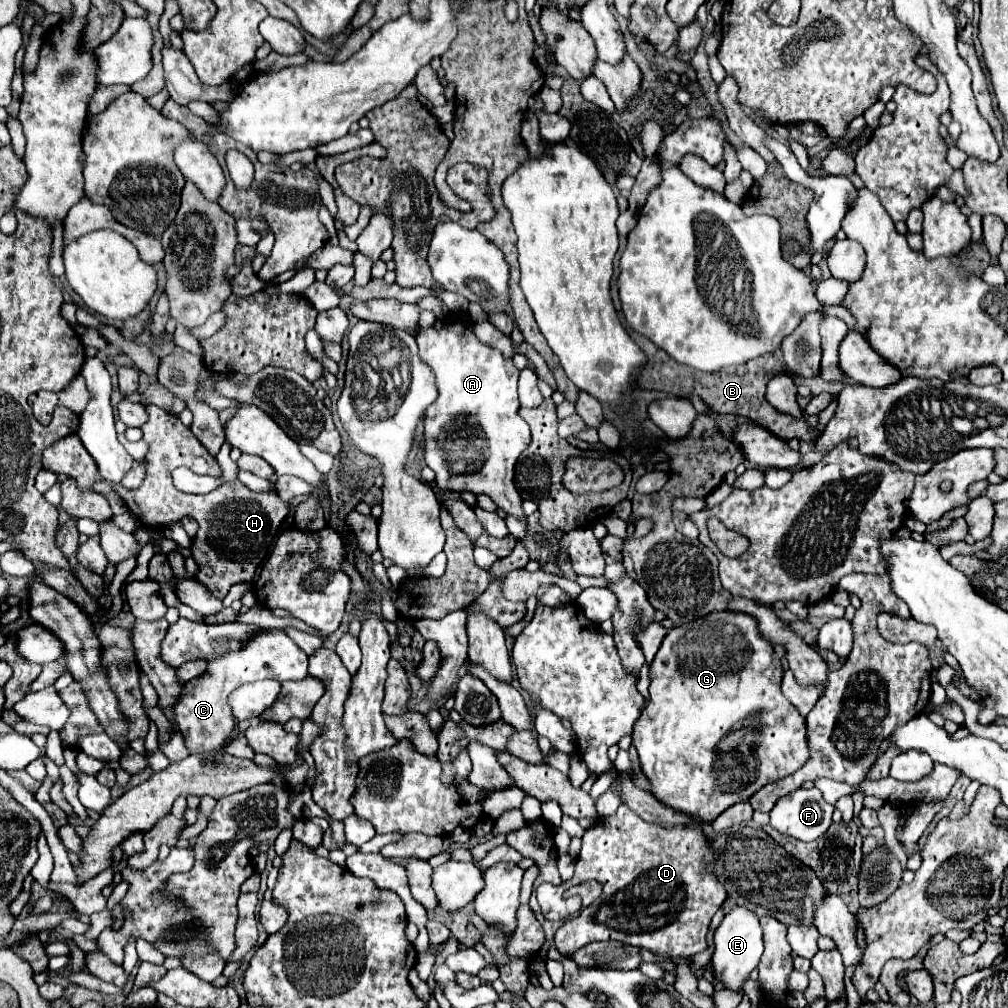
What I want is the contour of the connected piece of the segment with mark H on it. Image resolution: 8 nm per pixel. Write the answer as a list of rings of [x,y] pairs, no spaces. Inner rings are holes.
[[[147,405],[149,419],[141,427],[143,439],[149,443],[149,453],[145,457],[147,473],[139,489],[129,491],[123,501],[131,513],[149,527],[161,527],[179,521],[183,515],[193,517],[199,523],[195,545],[191,555],[197,563],[195,579],[201,581],[217,599],[223,599],[231,585],[251,581],[257,567],[267,559],[277,531],[287,517],[291,505],[283,501],[275,491],[251,491],[241,481],[225,481],[219,489],[207,495],[189,495],[173,487],[173,469],[179,465],[189,467],[195,473],[221,477],[221,467],[215,457],[199,443],[199,439],[185,427],[177,415],[163,411],[157,405]]]

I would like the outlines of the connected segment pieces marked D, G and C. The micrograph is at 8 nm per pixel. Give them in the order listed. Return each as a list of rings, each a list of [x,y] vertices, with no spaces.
[[[627,805],[619,807],[619,811],[611,817],[601,817],[597,823],[593,823],[585,831],[583,847],[575,863],[575,875],[563,885],[571,887],[581,881],[595,879],[603,885],[603,893],[577,917],[565,921],[557,929],[555,949],[563,957],[569,957],[573,951],[593,941],[619,941],[619,943],[643,947],[651,953],[659,953],[669,959],[685,959],[707,949],[705,935],[707,935],[711,917],[717,913],[717,909],[725,901],[723,887],[719,887],[717,879],[711,873],[707,873],[713,861],[715,861],[715,855],[699,825],[663,829],[659,825],[645,823]]]
[[[713,611],[707,617],[695,619],[693,625],[683,625],[683,627],[671,629],[667,633],[667,637],[663,639],[663,645],[657,651],[657,655],[655,655],[651,667],[649,667],[649,677],[651,677],[649,701],[647,701],[645,709],[641,711],[641,717],[635,723],[633,745],[639,751],[641,769],[643,769],[643,775],[651,781],[653,795],[657,795],[657,799],[661,799],[665,805],[669,805],[673,809],[679,809],[683,813],[689,813],[689,815],[697,817],[701,823],[711,823],[725,809],[729,809],[731,805],[747,801],[763,785],[779,781],[779,779],[795,773],[807,761],[809,751],[807,751],[807,725],[805,725],[805,719],[799,715],[799,711],[781,693],[783,665],[781,665],[779,659],[775,659],[773,643],[761,635],[753,615],[747,615],[747,613],[741,613],[741,611]]]
[[[267,629],[243,643],[243,649],[237,653],[227,653],[211,663],[207,671],[189,681],[183,689],[183,695],[175,707],[177,729],[185,735],[185,743],[191,753],[211,753],[221,751],[225,741],[235,735],[235,717],[227,707],[227,695],[241,687],[243,683],[253,683],[261,679],[275,681],[301,681],[307,677],[307,655],[279,629]]]

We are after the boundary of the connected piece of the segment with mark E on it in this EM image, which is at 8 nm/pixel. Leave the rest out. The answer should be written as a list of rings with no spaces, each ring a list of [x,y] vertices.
[[[735,907],[715,931],[715,951],[711,957],[713,977],[719,979],[725,985],[725,989],[743,993],[743,983],[749,979],[751,971],[759,965],[761,955],[763,955],[763,933],[759,919],[745,907]]]

